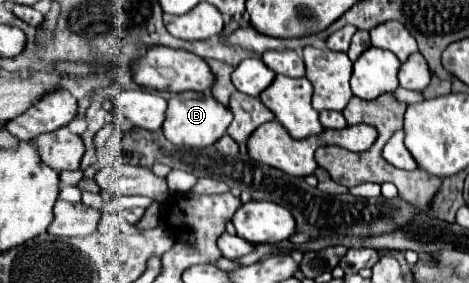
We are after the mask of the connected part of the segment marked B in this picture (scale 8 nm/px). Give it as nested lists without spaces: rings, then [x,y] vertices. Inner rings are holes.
[[[183,91],[183,93],[171,95],[171,99],[169,99],[167,119],[163,123],[163,133],[175,145],[209,147],[209,145],[213,145],[217,139],[221,139],[225,135],[231,121],[233,121],[231,111],[223,103],[219,103],[211,93]]]

